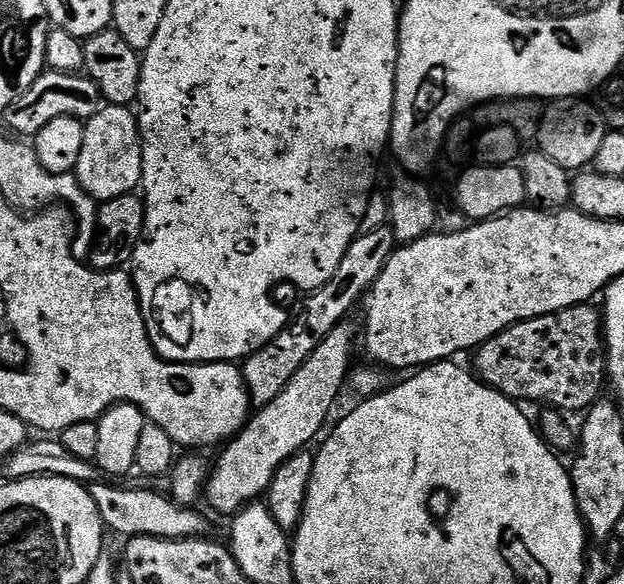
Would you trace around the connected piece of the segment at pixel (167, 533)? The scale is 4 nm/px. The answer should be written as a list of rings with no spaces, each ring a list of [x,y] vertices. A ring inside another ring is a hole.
[[[93,482],[89,486],[93,501],[100,511],[102,524],[110,530],[124,535],[123,538],[154,537],[168,541],[182,540],[188,537],[202,537],[208,529],[207,521],[191,506],[179,505],[167,494],[150,489],[120,489],[112,483]],[[106,484],[110,485],[106,485]]]

